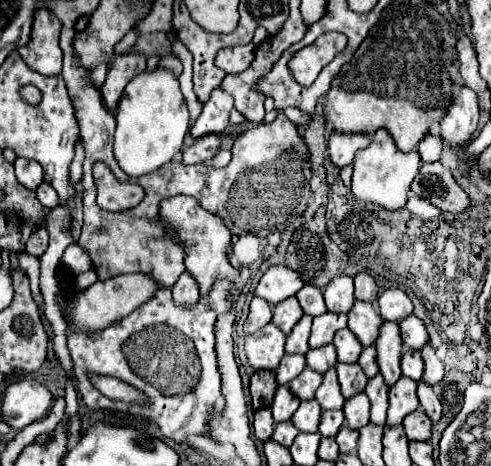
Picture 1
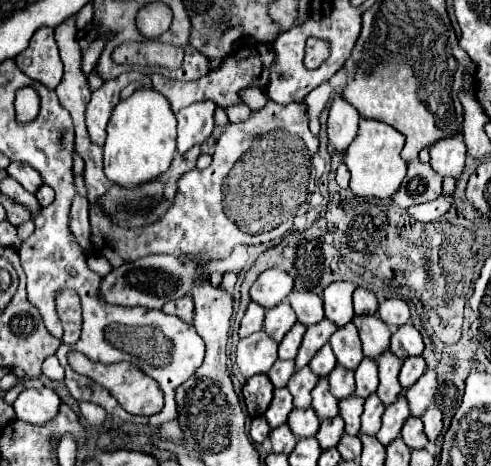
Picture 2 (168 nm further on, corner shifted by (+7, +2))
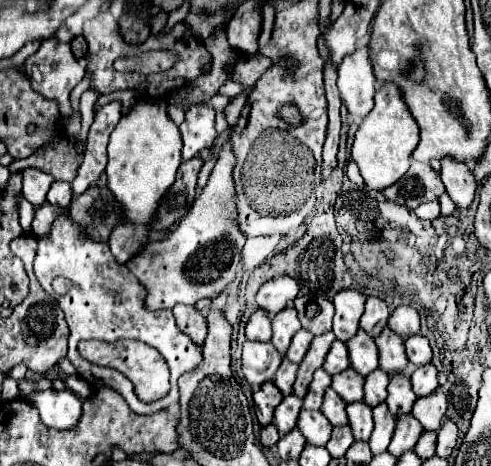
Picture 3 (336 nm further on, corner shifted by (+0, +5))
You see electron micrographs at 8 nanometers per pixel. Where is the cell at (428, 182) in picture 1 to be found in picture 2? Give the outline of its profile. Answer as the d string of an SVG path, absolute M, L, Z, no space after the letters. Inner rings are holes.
M410 162L408 174L400 186L400 190L394 194L394 202L400 208L410 208L422 202L436 200L442 194L442 178L432 170L430 164L422 162Z

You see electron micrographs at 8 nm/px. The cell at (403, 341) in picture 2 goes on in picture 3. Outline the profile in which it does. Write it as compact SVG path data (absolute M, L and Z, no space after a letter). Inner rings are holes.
M413 335L413 337L405 339L405 349L407 349L407 357L413 365L423 367L423 365L431 363L431 347L423 335Z

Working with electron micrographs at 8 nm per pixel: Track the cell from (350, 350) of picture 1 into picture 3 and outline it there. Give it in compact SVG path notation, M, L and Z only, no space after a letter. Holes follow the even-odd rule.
M359 329L359 333L347 341L347 349L349 349L349 359L351 359L351 367L367 377L371 371L375 371L379 367L379 353L377 353L377 345L375 341Z

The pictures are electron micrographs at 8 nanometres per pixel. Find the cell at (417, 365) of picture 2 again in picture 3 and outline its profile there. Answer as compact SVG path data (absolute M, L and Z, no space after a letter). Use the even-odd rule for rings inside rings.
M423 365L423 367L419 367L419 369L411 375L411 383L413 383L413 391L415 391L419 397L431 395L431 393L439 387L435 365Z

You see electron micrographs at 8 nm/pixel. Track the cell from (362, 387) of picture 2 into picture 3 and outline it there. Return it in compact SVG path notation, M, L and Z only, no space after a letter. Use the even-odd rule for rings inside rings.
M375 369L365 379L365 397L363 397L363 401L369 407L377 407L379 403L383 403L387 399L387 385L389 385L389 375L385 375L385 371L381 371L381 369Z

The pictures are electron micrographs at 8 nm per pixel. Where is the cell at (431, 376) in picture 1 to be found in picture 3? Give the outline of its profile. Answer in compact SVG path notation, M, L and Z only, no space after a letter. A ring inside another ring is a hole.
M439 387L433 395L417 399L411 413L423 425L425 431L437 431L437 429L441 429L441 425L445 421L445 411L447 411L447 401Z

